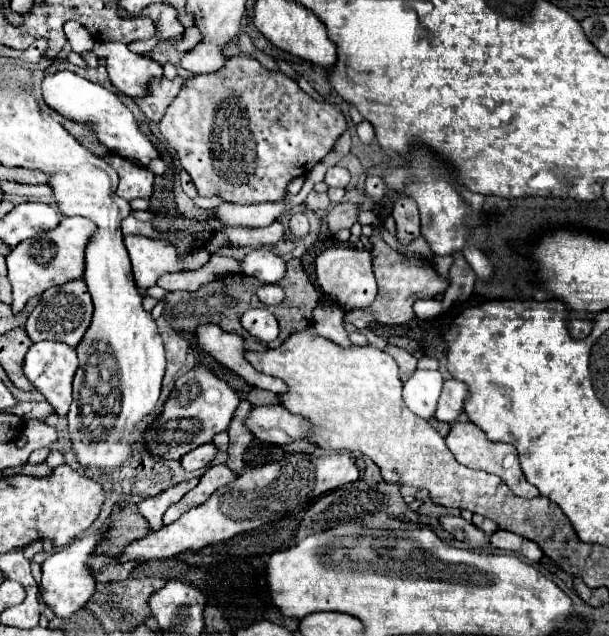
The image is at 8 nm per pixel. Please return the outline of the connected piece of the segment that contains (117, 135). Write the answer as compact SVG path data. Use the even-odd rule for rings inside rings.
M56 71L54 75L46 75L42 81L42 97L48 107L58 111L60 115L90 125L100 139L112 153L132 159L140 165L148 165L152 159L160 157L160 151L154 143L150 143L148 135L144 135L132 115L132 111L118 99L116 93L108 91L106 87L92 83L72 71Z

